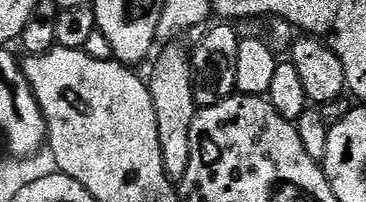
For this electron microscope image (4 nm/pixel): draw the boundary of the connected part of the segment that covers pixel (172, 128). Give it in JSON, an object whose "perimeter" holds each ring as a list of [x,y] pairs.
{"perimeter":[[[171,42],[159,57],[156,55],[155,69],[149,75],[149,87],[153,98],[153,110],[157,110],[157,138],[161,138],[161,158],[169,178],[176,182],[183,179],[189,167],[189,130],[197,111],[191,76],[191,56],[178,42]]]}

